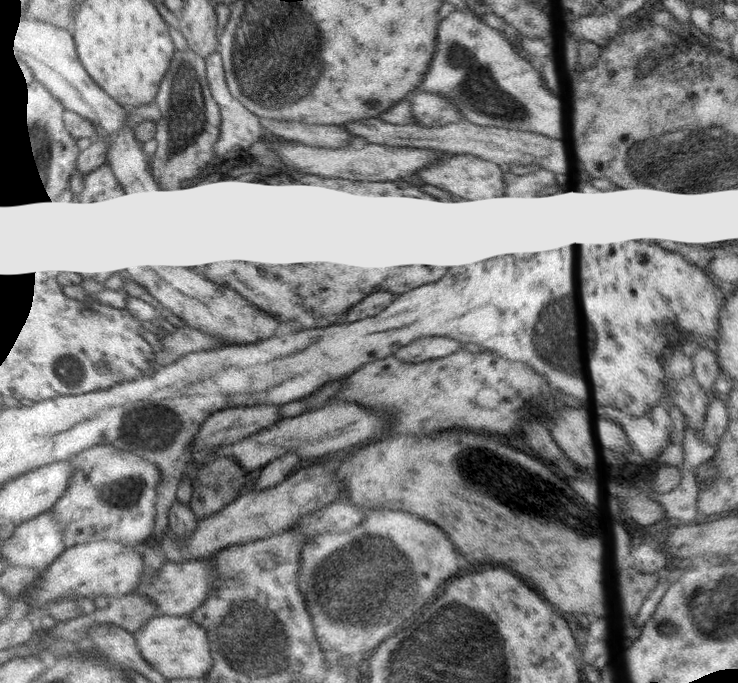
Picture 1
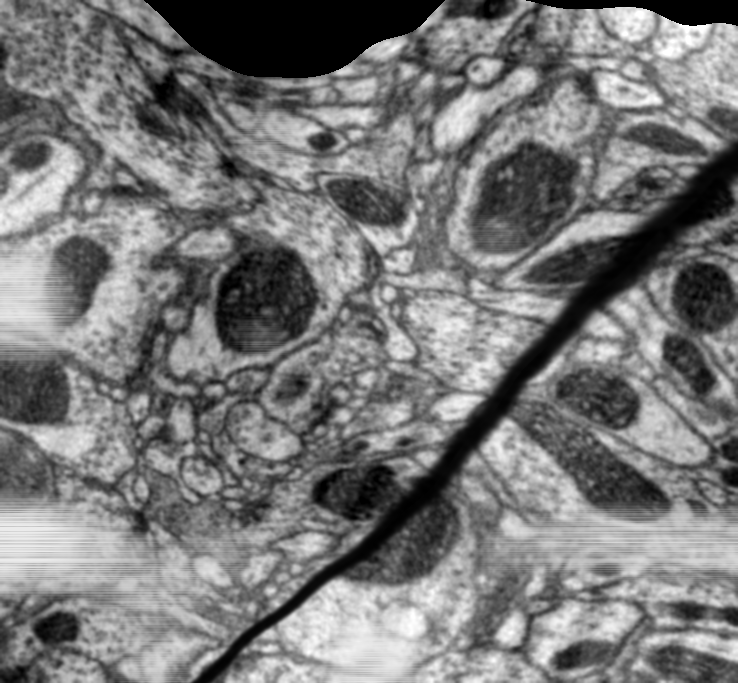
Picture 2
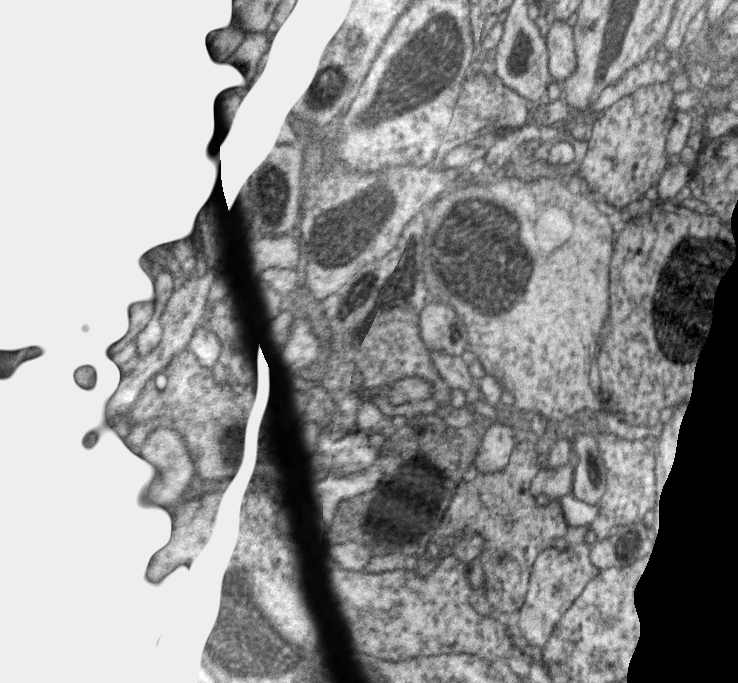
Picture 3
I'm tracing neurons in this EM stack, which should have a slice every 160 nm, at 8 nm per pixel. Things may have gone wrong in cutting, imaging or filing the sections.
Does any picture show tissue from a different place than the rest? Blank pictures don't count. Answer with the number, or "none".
1

